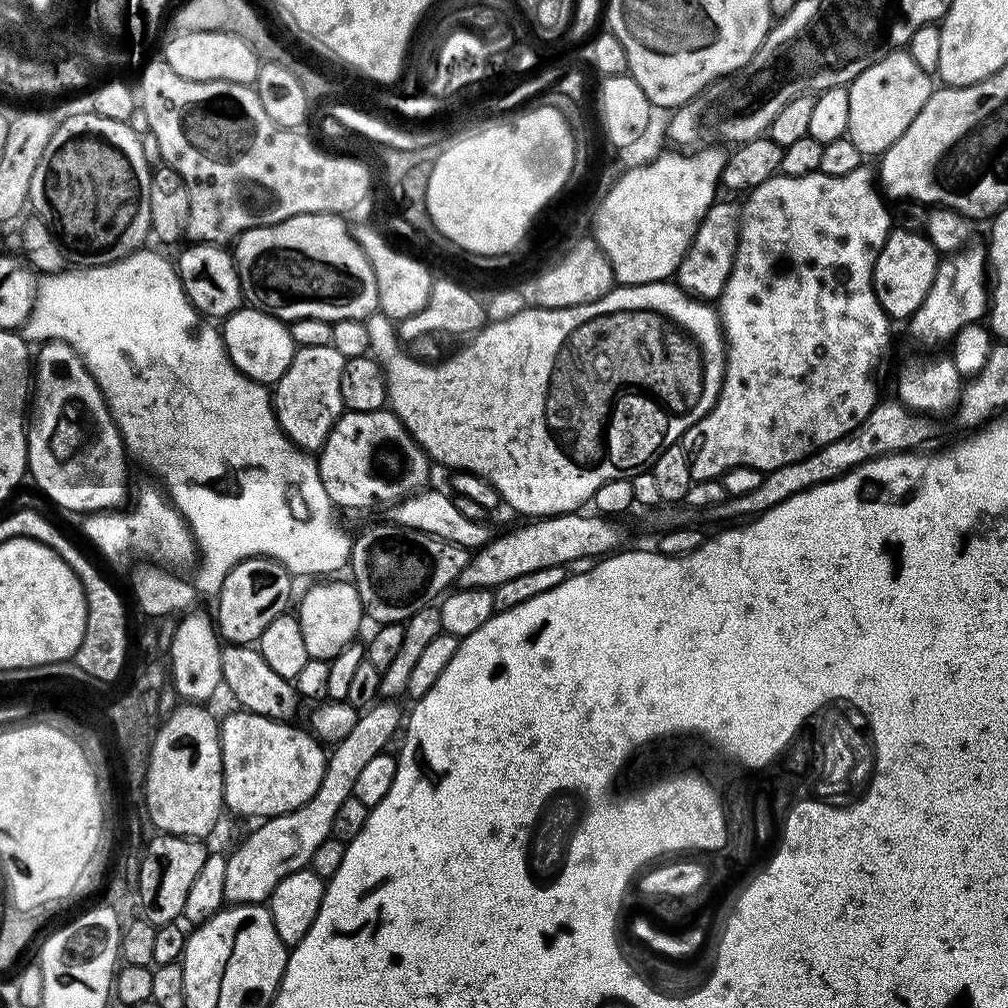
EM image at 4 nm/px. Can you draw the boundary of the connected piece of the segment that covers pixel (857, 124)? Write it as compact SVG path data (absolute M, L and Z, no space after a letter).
M893 50L881 55L874 66L862 70L858 78L847 85L850 94L850 122L848 123L849 140L858 146L861 157L879 157L887 148L894 146L906 126L918 118L918 110L926 106L934 91L933 77L923 72L918 62L904 50Z

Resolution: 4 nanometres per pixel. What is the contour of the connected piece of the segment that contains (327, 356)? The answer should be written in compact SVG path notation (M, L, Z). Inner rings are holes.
M333 343L320 346L297 347L294 358L274 385L272 407L281 430L297 448L316 454L324 447L330 430L344 415L342 402L342 370L345 358Z

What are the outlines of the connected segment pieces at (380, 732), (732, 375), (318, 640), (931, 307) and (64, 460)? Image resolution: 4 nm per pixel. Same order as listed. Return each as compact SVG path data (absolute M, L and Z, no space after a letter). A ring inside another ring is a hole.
M384 698L363 709L357 715L356 725L343 733L339 741L341 744L331 749L328 769L314 798L293 812L269 816L257 823L260 825L249 834L248 841L227 853L224 898L229 905L264 904L271 897L274 886L278 886L286 874L294 874L311 865L314 850L318 850L318 846L333 835L338 810L342 810L342 802L352 795L359 772L366 767L366 762L370 762L370 758L389 747L388 743L396 731L396 735L401 731L402 712L400 716L400 708L396 704L399 703Z
M862 166L841 176L831 176L822 171L806 173L804 176L777 174L762 182L762 186L758 186L753 192L747 193L746 200L748 205L742 208L740 241L736 247L734 266L718 301L718 315L724 329L726 345L724 378L718 384L720 397L717 398L716 405L712 404L690 428L690 440L696 443L690 448L692 479L696 482L712 479L715 481L724 472L738 466L756 468L765 474L773 468L801 460L815 450L826 447L828 443L856 431L866 414L870 414L870 410L874 410L878 402L876 375L879 374L880 363L892 344L893 321L876 297L872 275L878 254L888 235L894 231L894 223L892 224L892 216L884 205L886 200L874 179L873 169L871 172L868 166Z
M328 578L325 584L316 584L300 600L298 619L302 626L302 639L306 641L306 654L310 660L331 662L357 638L360 623L365 623L366 613L358 598L358 590L347 579Z
M984 244L970 247L953 251L947 258L941 259L940 268L936 271L927 298L920 303L919 308L907 321L908 332L914 339L948 342L956 337L963 327L985 319L990 308L990 284L989 281L984 281L986 248Z
M61 340L45 341L39 348L38 358L36 360L36 376L34 372L34 380L39 384L38 396L34 398L34 404L36 400L36 410L34 416L30 418L27 425L28 438L27 438L27 462L29 477L33 478L35 484L56 504L60 507L70 510L72 512L88 512L87 514L96 514L107 510L112 510L121 507L126 501L126 460L128 460L128 454L124 446L124 442L120 436L120 432L117 430L116 422L112 417L111 412L104 400L104 396L101 394L101 390L97 383L94 382L93 376L88 372L88 368L80 360L80 356L75 350L68 344Z

